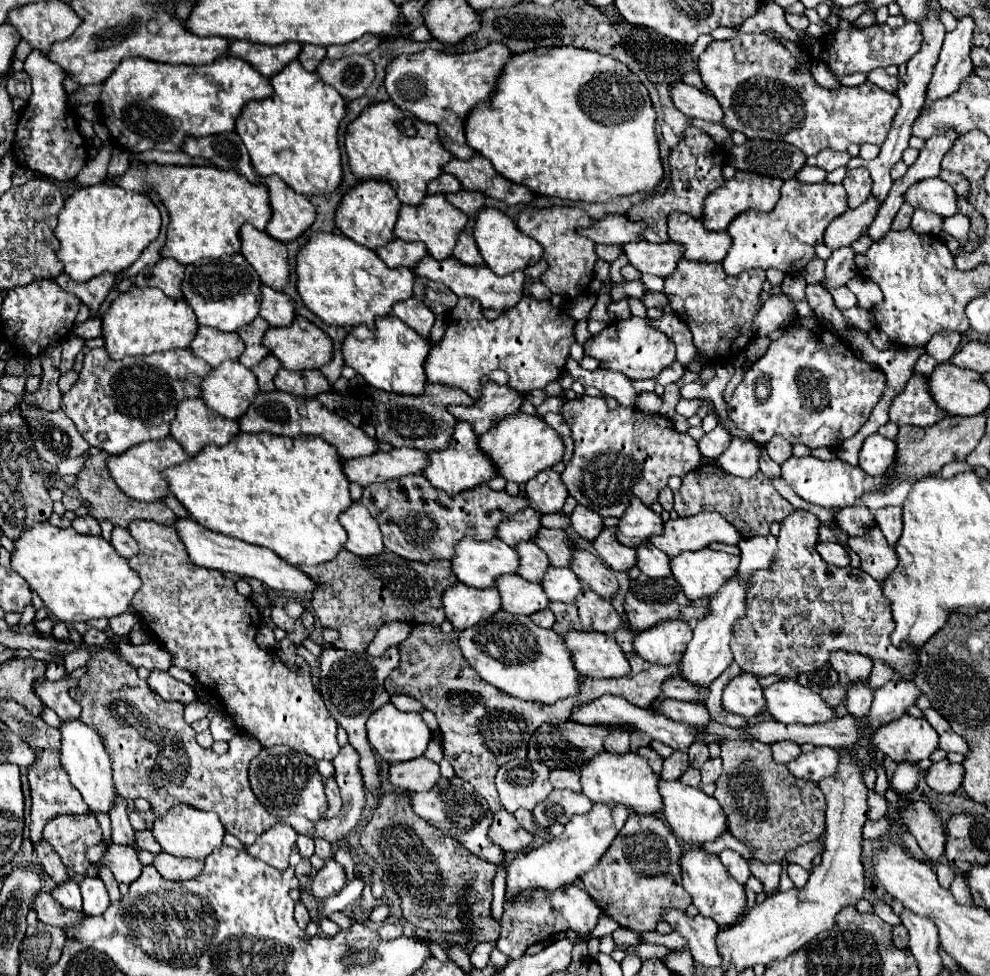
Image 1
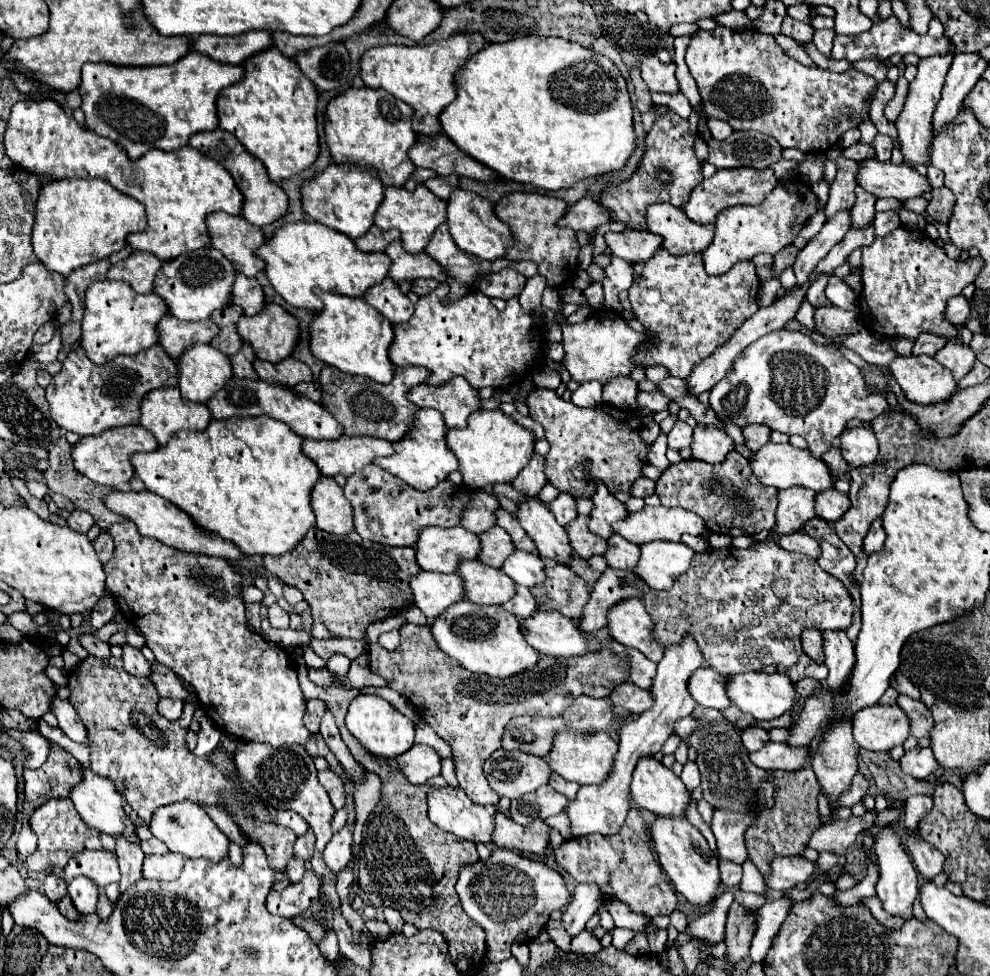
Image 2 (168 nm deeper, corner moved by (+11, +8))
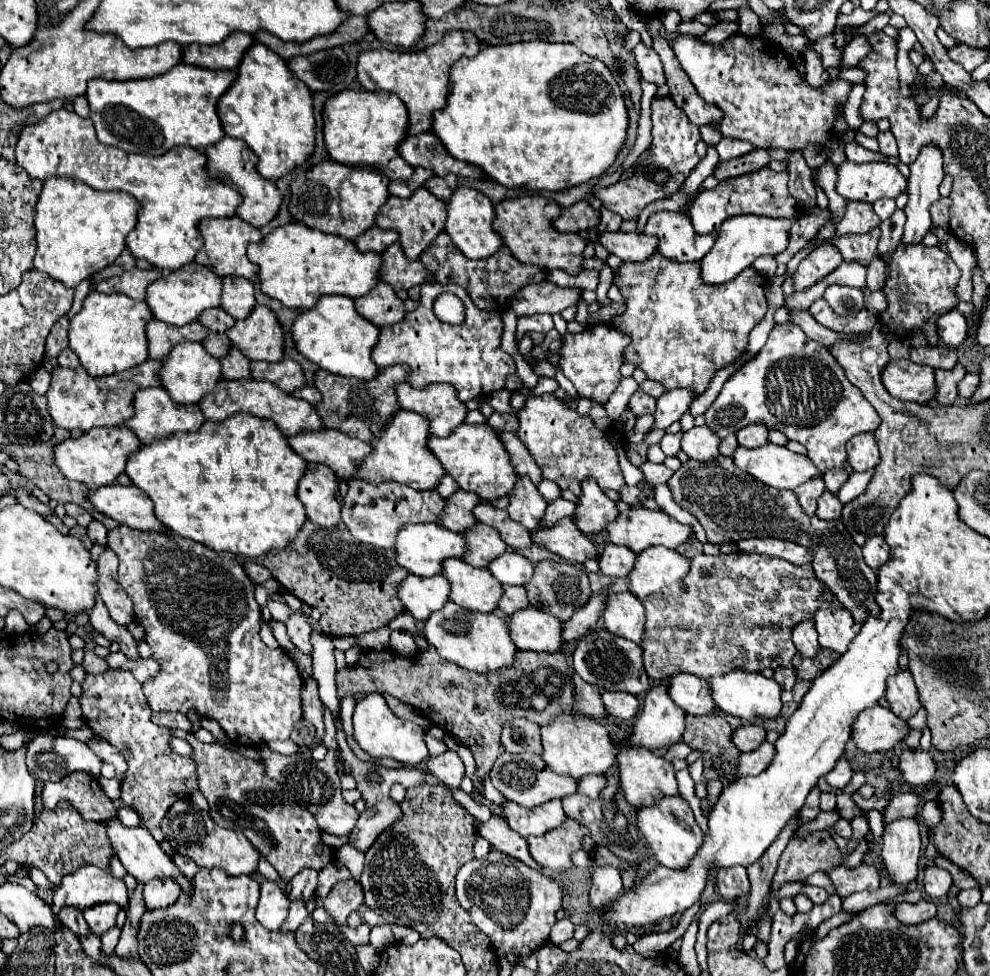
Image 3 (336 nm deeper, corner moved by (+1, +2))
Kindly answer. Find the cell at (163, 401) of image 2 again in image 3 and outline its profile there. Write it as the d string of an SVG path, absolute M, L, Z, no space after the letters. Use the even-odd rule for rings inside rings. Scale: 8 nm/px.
M161 388L137 390L137 394L133 398L133 408L135 408L135 414L133 414L133 418L129 418L125 422L125 426L129 430L133 430L143 444L153 442L155 438L169 436L173 432L195 432L201 426L201 422L205 420L205 418L201 418L201 410L197 410L197 406L177 406L177 402L173 402L169 398L169 394L165 394L165 390L161 390Z

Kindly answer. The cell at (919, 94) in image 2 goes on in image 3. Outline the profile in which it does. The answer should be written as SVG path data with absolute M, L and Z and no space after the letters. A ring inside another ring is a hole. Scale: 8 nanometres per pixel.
M935 146L921 148L919 158L909 166L911 176L907 180L909 202L905 206L907 224L903 244L919 244L931 228L929 206L939 198L939 184L943 180L943 156Z

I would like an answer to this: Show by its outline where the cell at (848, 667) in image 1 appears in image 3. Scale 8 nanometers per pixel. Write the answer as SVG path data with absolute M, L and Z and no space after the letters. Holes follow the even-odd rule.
M813 620L799 622L793 628L793 644L807 658L813 658L813 654L817 654L817 650L821 650L821 646L817 642L817 630L813 626Z

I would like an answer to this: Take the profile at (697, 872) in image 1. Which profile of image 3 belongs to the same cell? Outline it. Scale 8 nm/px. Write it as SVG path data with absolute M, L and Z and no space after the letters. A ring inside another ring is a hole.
M663 796L655 804L639 806L637 808L637 826L643 834L643 838L649 842L659 864L663 864L667 868L675 868L675 870L687 868L689 860L693 858L693 854L697 854L697 850L701 848L701 842L703 842L703 832L695 822L693 810L681 796Z

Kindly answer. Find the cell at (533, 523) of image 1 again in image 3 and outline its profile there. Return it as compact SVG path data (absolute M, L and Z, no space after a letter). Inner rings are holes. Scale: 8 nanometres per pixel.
M457 490L455 494L451 494L445 500L445 508L443 508L443 514L439 516L439 524L453 530L453 532L457 532L457 534L465 532L471 524L477 522L471 514L471 508L477 506L477 502L481 502L477 498L477 494Z

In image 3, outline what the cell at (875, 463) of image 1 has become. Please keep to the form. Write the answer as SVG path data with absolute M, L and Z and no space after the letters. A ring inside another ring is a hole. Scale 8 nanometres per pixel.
M869 432L853 436L847 442L847 456L849 456L849 466L855 472L865 472L875 468L879 464L879 448L875 436Z

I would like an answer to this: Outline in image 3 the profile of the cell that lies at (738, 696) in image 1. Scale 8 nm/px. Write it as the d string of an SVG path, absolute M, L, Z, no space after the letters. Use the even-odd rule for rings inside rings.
M675 674L667 680L667 690L669 698L687 714L709 714L717 710L713 702L709 702L709 686L705 686L703 678Z

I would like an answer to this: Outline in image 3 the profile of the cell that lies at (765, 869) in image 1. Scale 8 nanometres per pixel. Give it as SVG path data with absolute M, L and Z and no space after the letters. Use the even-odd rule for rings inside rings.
M861 864L855 870L847 870L845 866L839 866L839 870L829 872L829 876L837 888L837 894L841 898L845 898L853 892L861 892L861 890L877 890L881 886L881 874L883 874L883 870L875 864L871 864L871 866Z

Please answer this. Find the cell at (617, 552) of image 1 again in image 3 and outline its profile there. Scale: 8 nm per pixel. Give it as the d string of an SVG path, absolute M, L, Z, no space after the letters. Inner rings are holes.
M563 518L553 528L537 528L531 532L533 544L573 562L583 564L589 558L597 558L597 548L581 530L577 530L571 518Z

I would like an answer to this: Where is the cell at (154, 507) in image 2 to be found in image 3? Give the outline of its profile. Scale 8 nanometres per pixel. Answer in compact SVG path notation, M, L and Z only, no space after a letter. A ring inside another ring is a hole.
M109 484L95 490L87 490L87 500L105 516L119 524L127 524L135 530L167 532L153 514L153 502L137 486Z

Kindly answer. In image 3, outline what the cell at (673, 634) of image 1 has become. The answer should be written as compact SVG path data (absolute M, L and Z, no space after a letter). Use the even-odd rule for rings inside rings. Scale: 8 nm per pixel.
M609 592L603 610L603 626L617 636L641 644L641 634L645 630L645 608L629 592Z

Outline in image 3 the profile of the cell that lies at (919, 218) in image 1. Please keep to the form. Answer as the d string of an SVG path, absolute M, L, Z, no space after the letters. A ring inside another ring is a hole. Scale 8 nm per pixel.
M881 198L881 200L873 202L873 208L875 208L877 216L881 220L885 220L885 218L889 218L895 212L895 200L893 198Z

